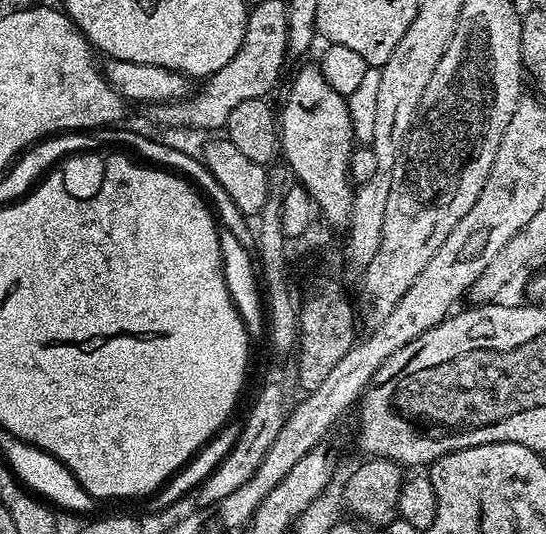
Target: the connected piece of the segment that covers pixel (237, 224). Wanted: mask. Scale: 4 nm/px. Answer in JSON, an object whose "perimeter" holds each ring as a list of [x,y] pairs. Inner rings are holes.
{"perimeter":[[[86,129],[76,133],[58,133],[52,137],[46,137],[28,148],[29,152],[33,155],[33,167],[37,167],[37,171],[41,171],[41,167],[45,167],[45,163],[53,163],[53,159],[57,159],[57,155],[65,155],[65,151],[73,151],[73,147],[86,147],[87,149],[95,149],[96,151],[100,151],[102,148],[109,149],[112,147],[128,149],[130,152],[138,151],[138,153],[133,153],[140,156],[142,160],[156,165],[158,168],[168,169],[180,175],[185,182],[190,183],[211,204],[220,226],[235,233],[236,240],[243,245],[245,250],[249,252],[254,250],[255,231],[251,226],[250,220],[237,208],[235,201],[231,201],[231,197],[227,197],[227,192],[223,190],[223,185],[219,185],[219,181],[215,181],[215,177],[211,177],[211,173],[205,168],[204,162],[198,156],[196,159],[195,156],[188,155],[187,152],[180,151],[177,147],[168,147],[167,144],[160,143],[157,139],[148,139],[145,135],[136,135],[133,131],[117,130],[121,129]]]}

